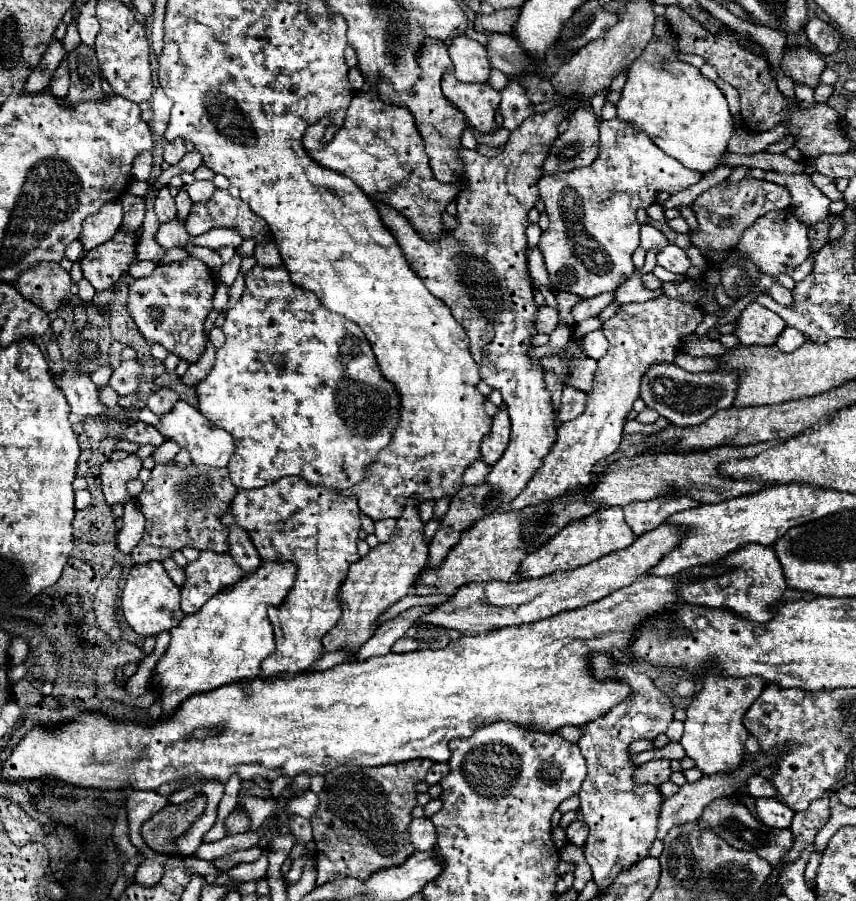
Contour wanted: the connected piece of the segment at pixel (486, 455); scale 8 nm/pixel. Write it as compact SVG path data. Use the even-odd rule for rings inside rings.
M504 406L498 408L496 416L492 418L490 432L482 438L482 460L488 464L494 464L506 450L510 442L510 416Z

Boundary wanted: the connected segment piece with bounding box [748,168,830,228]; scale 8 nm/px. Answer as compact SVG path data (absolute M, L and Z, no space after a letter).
M750 168L748 176L758 180L770 180L770 182L776 182L776 184L784 184L790 190L792 212L808 228L816 226L816 222L820 222L822 218L826 218L830 214L828 212L830 198L824 192L820 192L810 182L810 178L806 174L792 176L792 174L778 174L778 172L770 172L770 170Z

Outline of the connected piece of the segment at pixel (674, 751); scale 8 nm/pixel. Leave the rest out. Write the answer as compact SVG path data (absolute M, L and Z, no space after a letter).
M670 742L670 744L666 744L664 748L656 748L656 750L642 752L642 754L638 754L638 758L640 758L640 764L644 764L644 762L648 762L648 760L654 760L654 758L682 760L682 758L684 758L684 748L682 748L678 742Z

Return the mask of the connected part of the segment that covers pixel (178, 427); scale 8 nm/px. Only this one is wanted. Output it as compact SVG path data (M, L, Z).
M178 400L176 406L174 406L168 414L164 414L164 416L156 416L156 414L152 414L152 410L142 408L140 414L138 414L138 418L140 418L142 422L146 422L146 424L152 424L156 430L160 430L160 434L162 434L166 440L174 440L180 448L188 450L190 456L192 456L192 464L226 466L228 460L230 460L230 454L232 454L232 450L234 450L234 438L232 438L226 430L222 430L222 428L210 424L210 422L200 414L198 408L186 404L184 400Z

